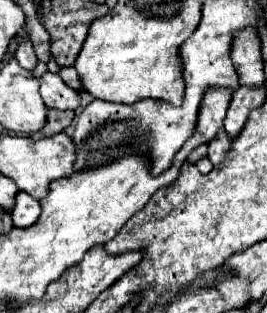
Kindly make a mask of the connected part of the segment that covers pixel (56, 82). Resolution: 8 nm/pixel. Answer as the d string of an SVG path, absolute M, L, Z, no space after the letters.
M45 72L41 78L41 98L47 104L47 108L59 108L59 110L75 110L79 106L79 92L69 88L59 74Z

